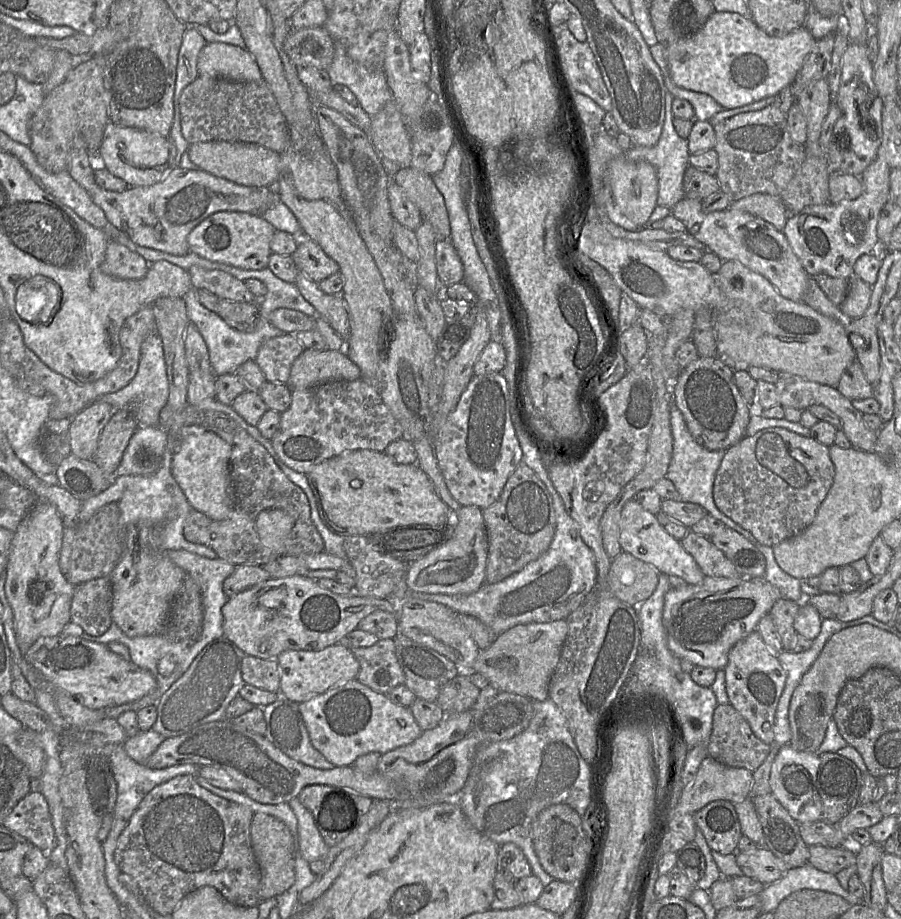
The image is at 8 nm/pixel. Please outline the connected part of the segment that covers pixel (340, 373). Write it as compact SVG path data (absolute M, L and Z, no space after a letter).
M304 349L291 366L287 385L292 389L307 389L319 384L362 377L359 367L340 351Z

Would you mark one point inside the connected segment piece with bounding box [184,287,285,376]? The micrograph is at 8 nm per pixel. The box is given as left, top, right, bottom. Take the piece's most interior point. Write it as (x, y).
(228, 348)

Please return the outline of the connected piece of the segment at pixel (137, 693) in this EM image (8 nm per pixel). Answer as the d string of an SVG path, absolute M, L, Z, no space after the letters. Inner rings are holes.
M40 637L25 652L24 659L55 687L68 692L90 709L105 709L136 701L156 687L156 679L149 671L112 652L106 644L82 637Z

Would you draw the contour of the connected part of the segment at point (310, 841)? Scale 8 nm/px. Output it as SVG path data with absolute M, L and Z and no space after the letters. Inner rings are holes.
M298 797L288 803L298 820L298 842L302 857L309 863L317 859L324 860L329 848L317 829L312 814Z

